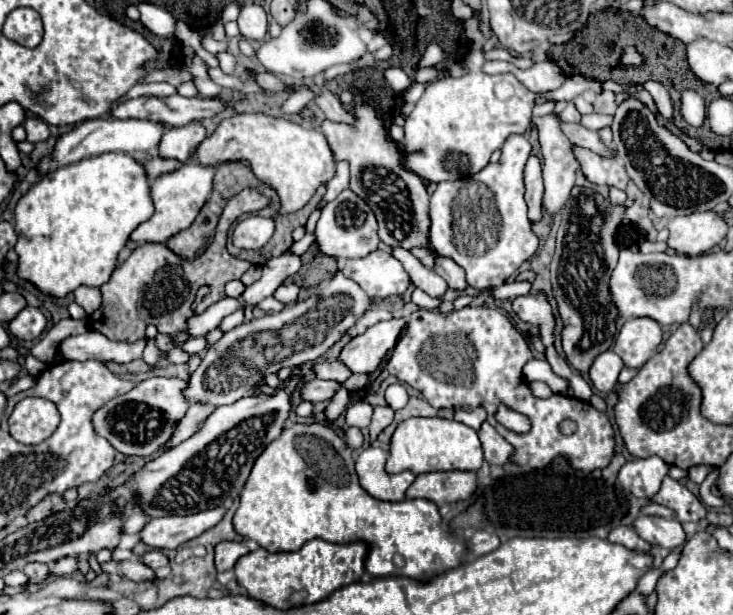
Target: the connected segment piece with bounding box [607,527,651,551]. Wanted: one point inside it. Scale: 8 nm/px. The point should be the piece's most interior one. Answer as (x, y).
(626, 536)

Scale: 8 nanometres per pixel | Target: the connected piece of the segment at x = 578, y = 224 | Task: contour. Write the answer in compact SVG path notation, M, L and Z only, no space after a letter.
M573 187L571 197L561 213L557 231L557 249L551 261L551 287L557 311L563 321L561 343L569 365L587 373L593 359L611 349L615 341L617 309L609 293L609 277L617 265L619 249L615 245L615 229L623 223L625 205L609 211L609 201L591 187Z

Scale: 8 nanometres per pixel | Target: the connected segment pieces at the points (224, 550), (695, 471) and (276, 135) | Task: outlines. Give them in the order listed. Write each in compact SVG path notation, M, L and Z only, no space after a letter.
M221 541L215 547L215 567L219 573L229 571L235 567L237 559L247 555L249 547L245 545L245 541Z
M701 465L701 467L691 467L691 469L687 471L687 477L689 477L693 483L701 485L703 479L705 479L713 469L715 469L715 467L705 467L705 465Z
M243 113L221 121L217 131L197 147L193 157L205 165L241 159L249 161L253 173L277 191L281 213L293 213L305 207L317 187L325 185L335 175L335 155L321 129L303 127L289 119L269 117L265 113Z

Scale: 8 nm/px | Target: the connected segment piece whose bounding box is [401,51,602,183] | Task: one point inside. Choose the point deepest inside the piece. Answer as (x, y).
(453, 129)

